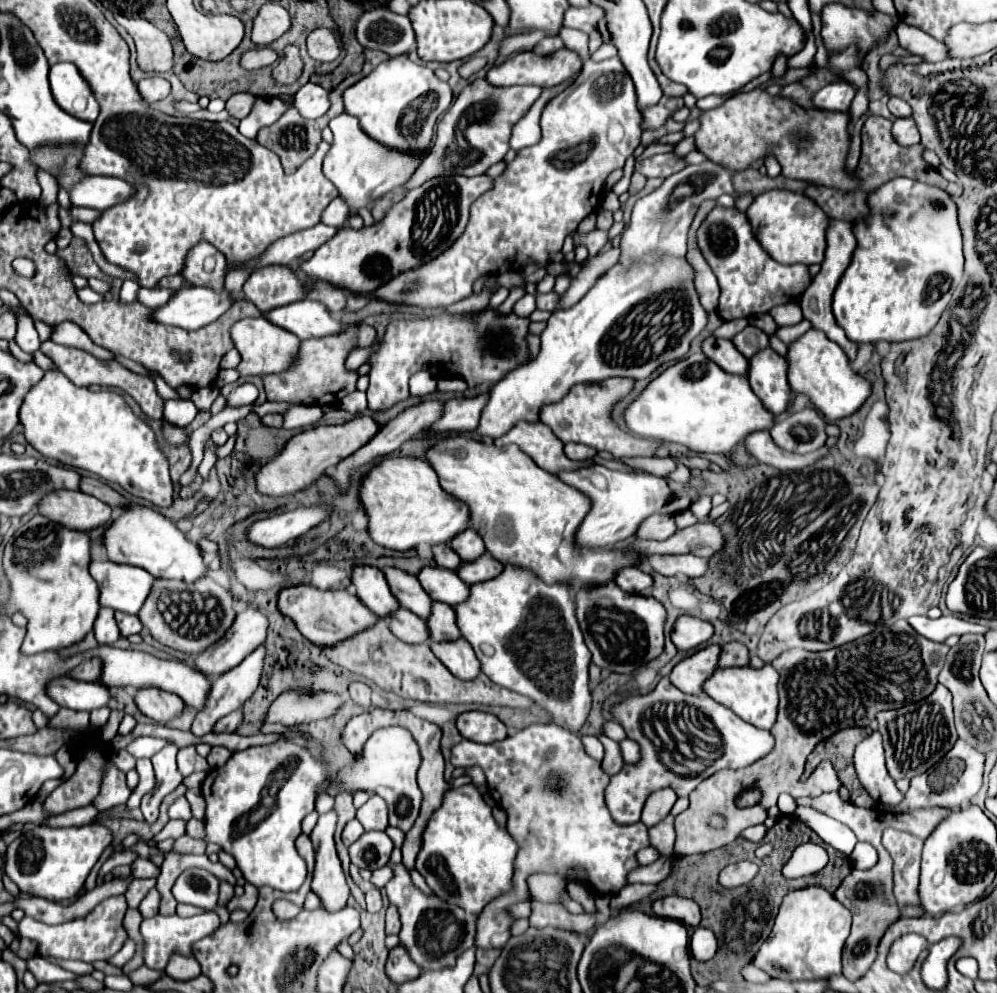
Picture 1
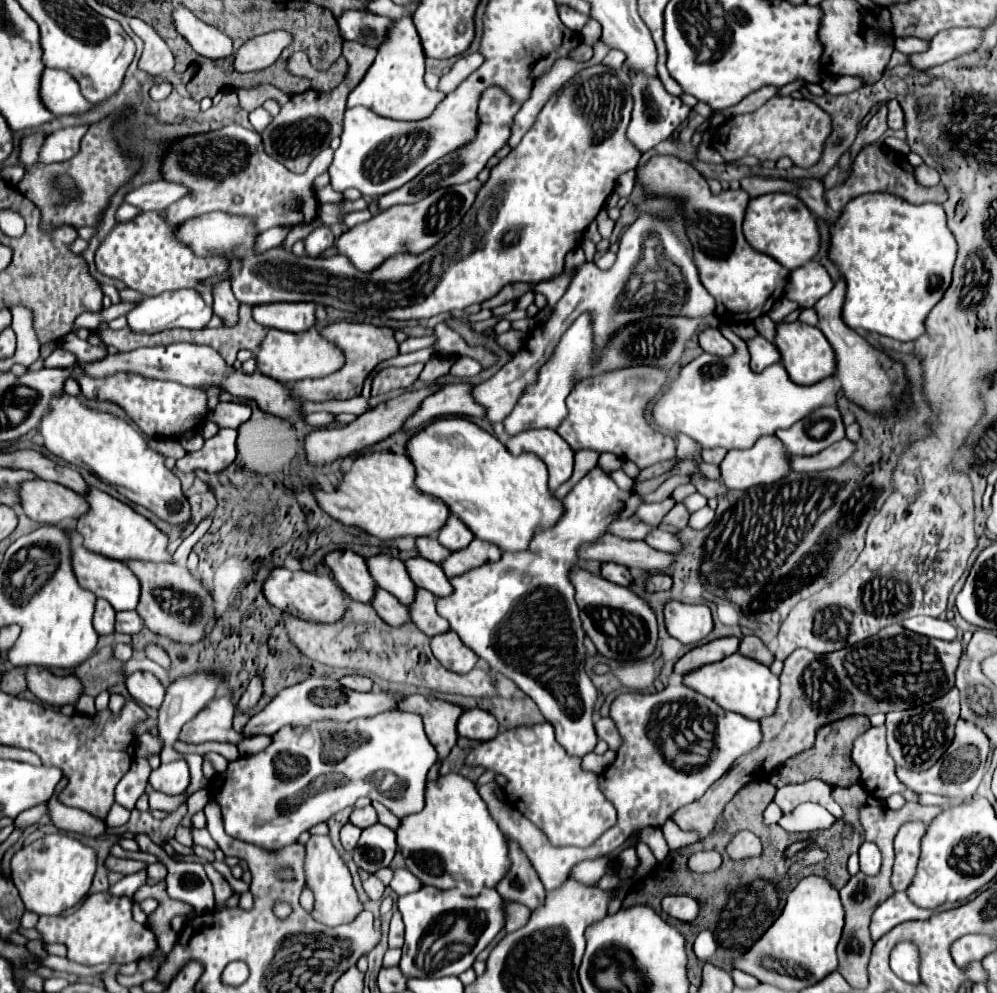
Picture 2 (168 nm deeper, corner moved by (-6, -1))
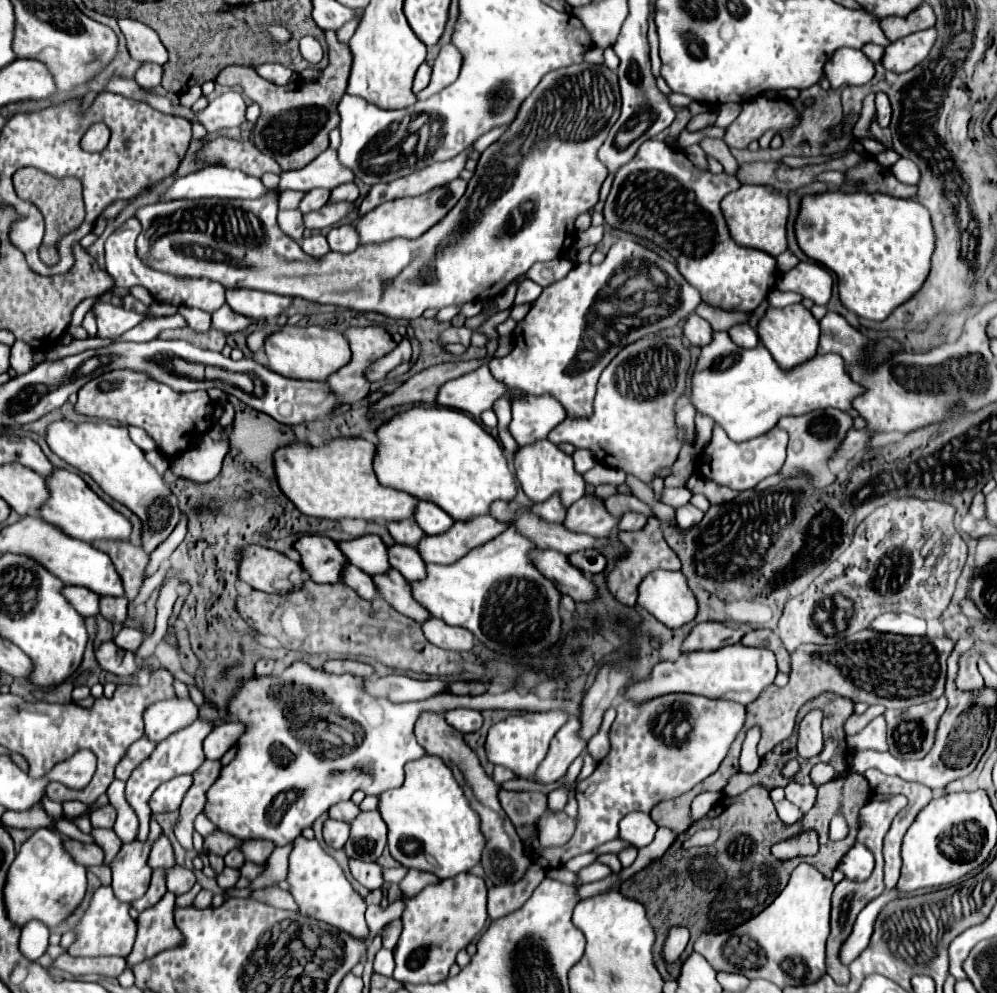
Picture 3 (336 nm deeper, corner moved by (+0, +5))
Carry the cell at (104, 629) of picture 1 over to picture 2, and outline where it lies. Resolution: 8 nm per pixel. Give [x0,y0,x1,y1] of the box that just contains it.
[94,599,116,635]

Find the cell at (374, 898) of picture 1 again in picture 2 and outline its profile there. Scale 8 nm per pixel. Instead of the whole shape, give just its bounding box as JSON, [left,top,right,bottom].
[362,875,384,901]

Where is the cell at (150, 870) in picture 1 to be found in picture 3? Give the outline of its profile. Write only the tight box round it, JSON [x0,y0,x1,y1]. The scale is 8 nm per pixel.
[62,839,104,867]

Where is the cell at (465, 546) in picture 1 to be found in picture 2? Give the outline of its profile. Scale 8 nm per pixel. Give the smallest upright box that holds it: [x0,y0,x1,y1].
[438,517,474,551]

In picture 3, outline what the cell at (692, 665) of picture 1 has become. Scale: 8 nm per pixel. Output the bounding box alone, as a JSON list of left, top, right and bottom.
[682,621,742,651]

